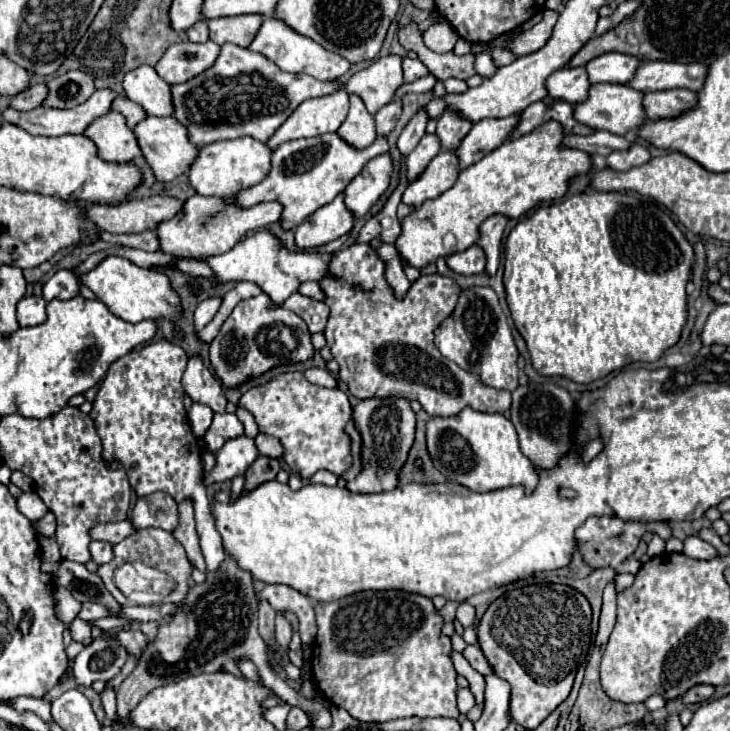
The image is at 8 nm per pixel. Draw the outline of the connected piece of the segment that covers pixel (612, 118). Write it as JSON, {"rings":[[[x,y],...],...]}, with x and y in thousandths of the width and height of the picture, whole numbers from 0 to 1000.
{"rings":[[[811,115],[805,123],[805,134],[800,140],[786,142],[786,161],[800,170],[808,172],[814,178],[833,178],[841,183],[860,183],[868,175],[874,175],[882,164],[882,148],[879,148],[879,126],[871,126],[863,118],[855,115]]]}

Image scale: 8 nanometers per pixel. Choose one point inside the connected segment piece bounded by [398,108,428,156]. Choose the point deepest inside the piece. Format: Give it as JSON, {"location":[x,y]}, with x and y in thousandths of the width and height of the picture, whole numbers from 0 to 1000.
{"location":[568,176]}

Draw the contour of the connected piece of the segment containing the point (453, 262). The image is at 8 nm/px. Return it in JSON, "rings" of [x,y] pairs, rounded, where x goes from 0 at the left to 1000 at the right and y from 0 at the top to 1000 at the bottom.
{"rings":[[[649,334],[649,337],[644,337],[644,339],[636,342],[636,345],[616,347],[616,350],[611,353],[611,361],[614,361],[622,372],[627,372],[627,375],[638,375],[638,378],[644,378],[644,375],[658,375],[658,372],[663,372],[663,367],[666,367],[666,347],[663,347],[663,342],[660,342],[655,334]]]}

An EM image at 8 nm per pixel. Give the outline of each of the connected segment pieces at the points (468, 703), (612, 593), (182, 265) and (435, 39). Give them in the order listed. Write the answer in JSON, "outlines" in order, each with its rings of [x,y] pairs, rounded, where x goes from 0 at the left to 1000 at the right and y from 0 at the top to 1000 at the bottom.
{"outlines":[[[[630,941],[630,944],[627,944],[627,971],[630,971],[633,977],[638,977],[649,963],[652,963],[649,949],[647,949],[641,941]]],[[[836,796],[827,807],[827,826],[825,826],[825,843],[822,843],[822,862],[816,870],[816,881],[827,884],[841,862],[844,854],[844,807],[841,796]]],[[[249,353],[241,358],[241,369],[258,378],[274,378],[274,380],[290,380],[290,369],[279,364],[279,356],[266,356],[266,353]]],[[[597,27],[581,44],[581,60],[597,71],[616,71],[627,55],[625,41],[611,27]]]]}

